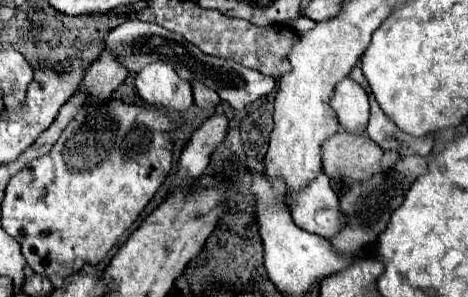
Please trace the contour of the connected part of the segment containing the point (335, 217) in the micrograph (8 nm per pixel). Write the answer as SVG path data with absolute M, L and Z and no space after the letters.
M325 173L311 181L301 193L293 195L289 205L291 217L301 229L325 239L337 235L339 229L343 229L345 225L345 221L339 221L343 215L339 211L339 197L331 189Z

